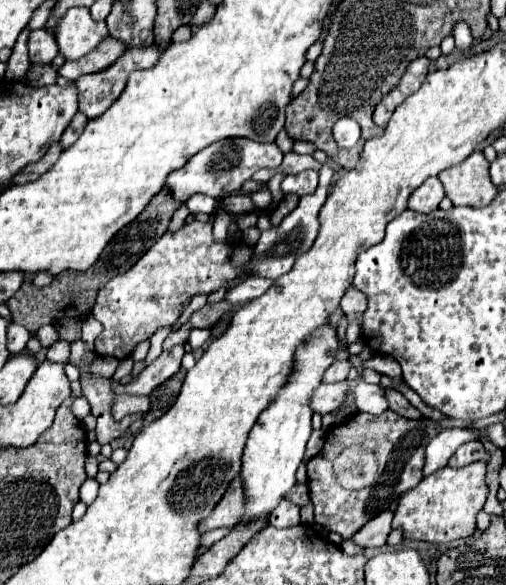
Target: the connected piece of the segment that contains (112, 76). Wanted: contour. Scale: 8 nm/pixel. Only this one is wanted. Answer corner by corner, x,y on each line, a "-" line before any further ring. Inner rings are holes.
157,46
127,50
113,66
103,72
81,76
75,84
79,90
79,110
87,118
101,116
111,102
115,102
125,90
127,78
133,70
151,68
159,60
161,52

